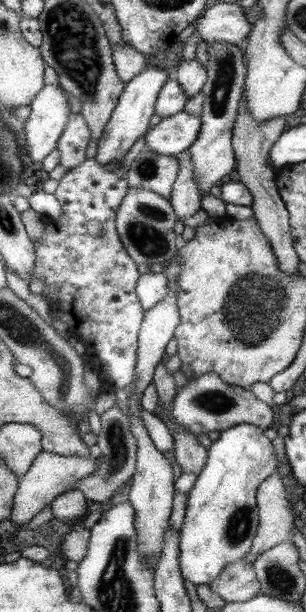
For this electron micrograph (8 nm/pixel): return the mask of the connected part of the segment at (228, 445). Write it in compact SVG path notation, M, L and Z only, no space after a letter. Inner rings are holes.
M237 424L231 426L229 429L220 432L220 436L214 441L213 445L208 448L208 458L206 466L202 469L202 472L197 476L196 482L192 491L188 494L187 509L185 512L185 517L183 520L183 526L181 534L179 536L179 567L184 579L190 580L196 586L198 584L209 584L209 582L220 574L224 567L239 558L244 557L249 548L252 546L256 531L258 530L258 507L256 502L256 496L260 483L264 482L265 478L268 478L271 474L278 472L278 460L276 459L276 454L274 453L274 446L272 445L272 440L268 439L264 435L264 430L258 428L257 426L251 424Z

